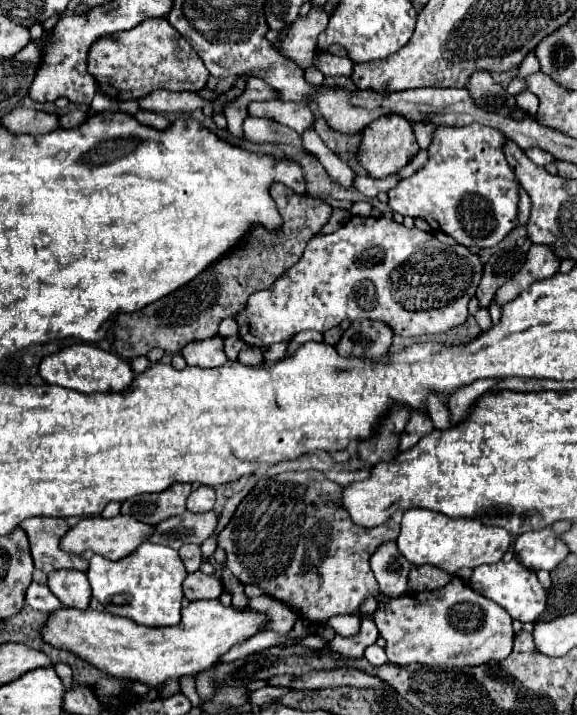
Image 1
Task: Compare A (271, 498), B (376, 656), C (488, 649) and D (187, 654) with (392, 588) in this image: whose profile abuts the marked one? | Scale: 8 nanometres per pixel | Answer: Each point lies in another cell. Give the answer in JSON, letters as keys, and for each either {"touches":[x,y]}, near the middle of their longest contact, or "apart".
{"A":{"touches":[371,567]},"B":"apart","C":{"touches":[397,596]},"D":"apart"}

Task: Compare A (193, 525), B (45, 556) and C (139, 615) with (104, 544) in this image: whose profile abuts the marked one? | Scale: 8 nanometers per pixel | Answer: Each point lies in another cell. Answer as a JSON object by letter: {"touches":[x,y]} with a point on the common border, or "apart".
{"A":{"touches":[150,534]},"B":{"touches":[68,552]},"C":{"touches":[118,558]}}

